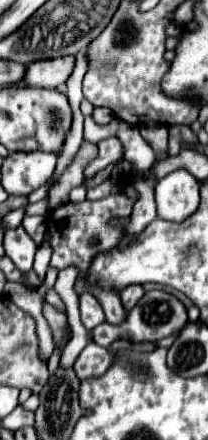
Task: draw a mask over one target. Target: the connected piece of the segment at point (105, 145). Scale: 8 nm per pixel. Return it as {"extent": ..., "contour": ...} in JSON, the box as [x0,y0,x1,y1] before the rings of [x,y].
{"extent":[85,138,123,176],"contour":[[[105,138],[97,144],[99,149],[99,156],[95,158],[95,162],[91,162],[91,166],[87,166],[85,176],[93,176],[95,172],[99,172],[101,168],[109,166],[111,162],[119,162],[123,158],[123,144],[119,138]]]}

